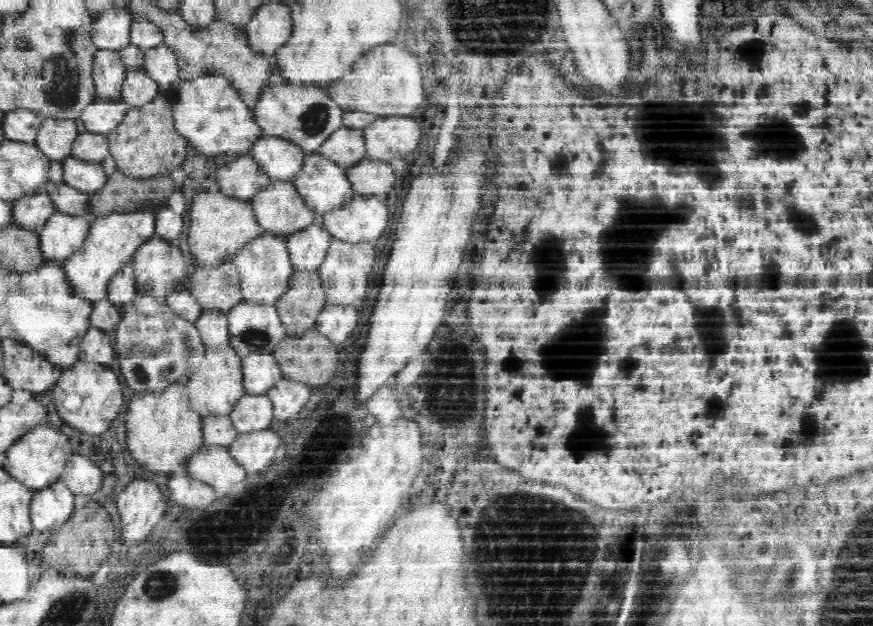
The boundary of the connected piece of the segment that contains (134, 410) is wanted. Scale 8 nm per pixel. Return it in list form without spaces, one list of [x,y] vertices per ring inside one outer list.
[[[175,384],[160,395],[136,395],[130,401],[124,428],[128,452],[138,466],[169,478],[187,474],[188,463],[205,447],[202,416],[190,410],[188,398],[186,387]]]

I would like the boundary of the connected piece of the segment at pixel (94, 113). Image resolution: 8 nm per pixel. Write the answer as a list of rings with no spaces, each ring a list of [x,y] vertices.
[[[97,99],[82,111],[80,118],[86,132],[109,135],[124,120],[129,109],[125,102],[111,103]]]

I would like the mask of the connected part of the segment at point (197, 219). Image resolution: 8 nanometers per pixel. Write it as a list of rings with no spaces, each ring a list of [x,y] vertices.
[[[200,194],[190,208],[188,248],[196,267],[212,268],[222,263],[232,263],[234,255],[248,241],[263,234],[252,212],[250,202],[220,194]]]

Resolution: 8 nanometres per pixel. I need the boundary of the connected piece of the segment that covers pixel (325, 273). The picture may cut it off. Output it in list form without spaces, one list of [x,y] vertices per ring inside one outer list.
[[[333,238],[325,261],[317,268],[320,280],[327,292],[327,304],[348,306],[348,304],[360,302],[368,294],[368,282],[370,282],[374,264],[376,264],[374,241],[344,242],[339,238]]]

